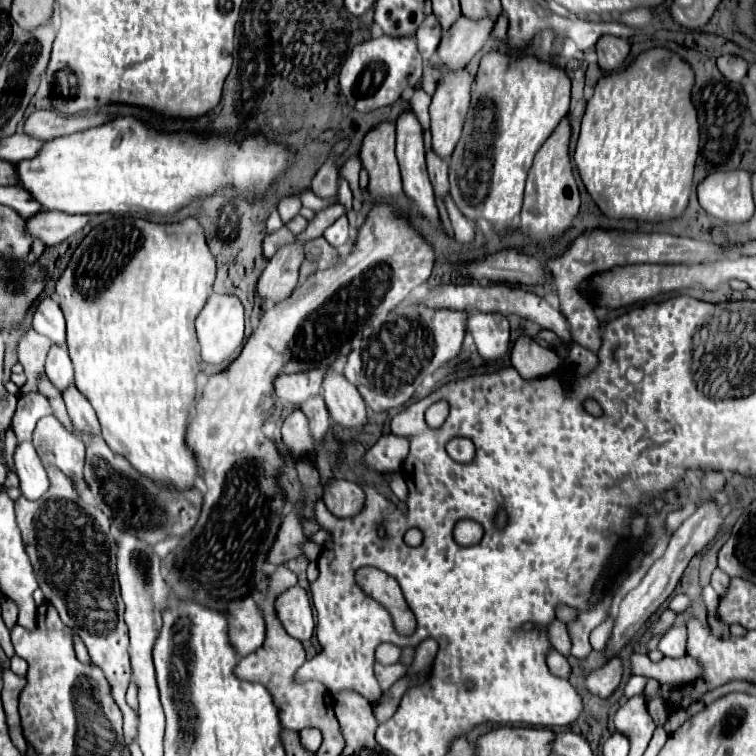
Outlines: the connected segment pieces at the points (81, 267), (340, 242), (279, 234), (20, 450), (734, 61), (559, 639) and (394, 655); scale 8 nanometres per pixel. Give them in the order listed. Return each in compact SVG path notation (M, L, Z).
M111 217L105 223L93 227L83 237L79 247L73 251L69 265L57 279L57 297L67 321L67 347L69 347L71 361L75 365L75 385L91 401L101 425L101 437L115 453L127 457L127 461L131 461L131 465L135 465L139 473L151 477L153 481L173 483L177 489L191 487L199 475L197 461L185 445L185 427L189 421L189 409L191 405L195 405L195 377L199 373L199 361L201 361L193 323L195 317L199 315L199 309L205 305L207 297L211 295L213 281L215 281L215 257L209 251L203 227L195 217L187 217L179 223L151 223L135 217Z
M343 215L343 217L339 217L325 233L323 233L323 237L333 245L333 247L343 247L343 245L347 245L349 243L349 221L347 221L347 217Z
M281 227L281 229L273 231L273 233L267 233L265 239L263 239L263 255L265 255L267 259L271 259L273 253L275 253L281 245L291 243L293 239L295 239L295 235L293 235L287 227Z
M23 441L15 447L13 463L21 481L21 493L27 499L39 499L47 491L49 481L47 481L43 463L35 453L35 447L31 445L31 441Z
M721 55L717 59L717 67L719 71L725 75L725 79L729 81L741 81L747 75L747 61L743 57L735 57L735 55Z
M553 621L553 625L549 627L549 639L551 639L553 647L555 647L563 657L569 657L569 651L571 651L571 637L569 637L569 633L567 633L565 623Z
M381 643L375 651L375 661L381 665L393 665L399 661L399 655L401 655L399 647L395 647L391 643Z

